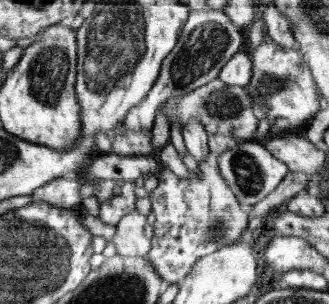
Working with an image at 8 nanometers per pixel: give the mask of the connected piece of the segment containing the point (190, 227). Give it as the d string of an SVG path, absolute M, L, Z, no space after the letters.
M208 134L209 154L205 160L199 163L199 173L189 173L187 179L179 179L171 171L163 169L157 174L159 185L149 193L151 209L146 217L146 222L154 228L154 234L151 238L151 250L146 255L149 263L157 269L161 275L166 287L169 284L180 284L185 276L192 271L192 267L199 262L205 255L212 254L213 251L219 251L223 247L237 243L244 237L249 217L245 211L241 211L239 200L232 188L220 173L220 155L223 151L229 151L229 147L237 147L239 139L231 136Z

